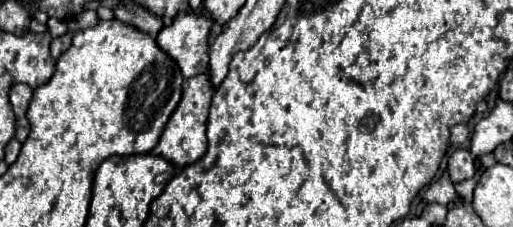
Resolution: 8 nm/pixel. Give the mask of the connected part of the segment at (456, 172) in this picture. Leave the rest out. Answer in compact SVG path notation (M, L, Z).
M455 150L449 156L447 172L449 172L449 178L453 180L453 184L459 184L459 182L463 182L467 178L473 178L475 176L473 156L467 150Z

